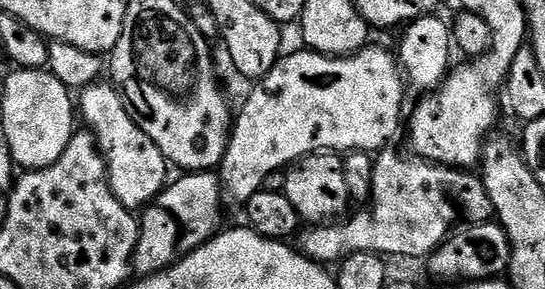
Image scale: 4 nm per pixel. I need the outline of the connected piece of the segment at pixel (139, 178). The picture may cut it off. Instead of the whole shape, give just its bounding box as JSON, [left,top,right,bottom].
[79,83,171,211]

